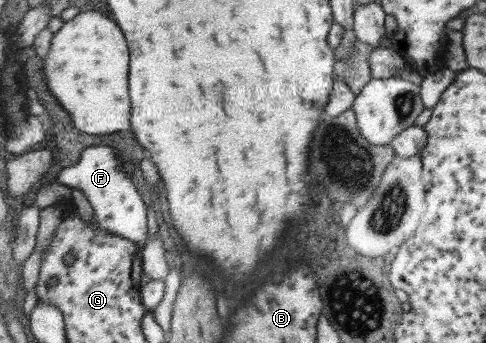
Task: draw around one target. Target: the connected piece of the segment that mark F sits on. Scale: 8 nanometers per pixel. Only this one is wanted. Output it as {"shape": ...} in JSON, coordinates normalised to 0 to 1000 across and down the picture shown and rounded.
{"shape":[[[202,420],[175,431],[154,481],[136,487],[121,501],[119,531],[140,548],[167,557],[193,612],[202,653],[226,682],[243,682],[251,694],[267,694],[286,717],[300,711],[305,682],[305,601],[288,571],[284,548],[267,525],[265,504],[251,499],[243,437],[235,426]]]}

